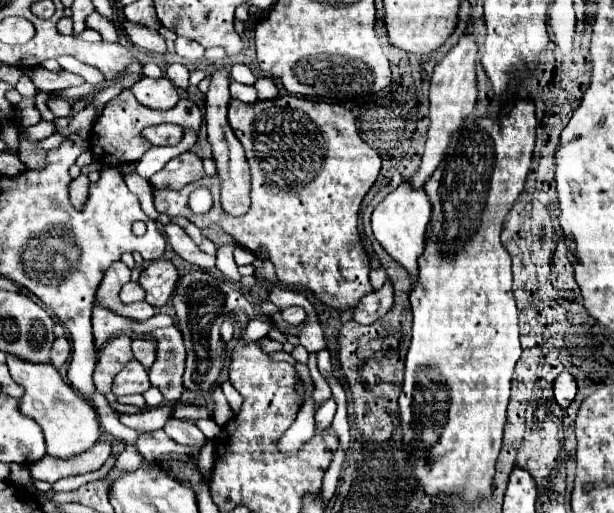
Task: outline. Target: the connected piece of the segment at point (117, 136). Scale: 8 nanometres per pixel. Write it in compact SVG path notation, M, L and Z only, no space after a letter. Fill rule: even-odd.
M123 90L117 98L113 98L111 102L105 104L97 124L91 130L89 136L89 144L91 144L91 152L95 156L97 162L113 166L113 164L127 164L127 162L137 162L141 156L148 150L151 144L143 137L143 128L145 126L157 126L163 122L171 122L183 128L183 132L187 132L187 122L193 122L193 100L189 98L181 98L179 104L171 110L151 110L143 104L137 102L137 98L133 96L131 90ZM139 108L143 110L139 116Z

